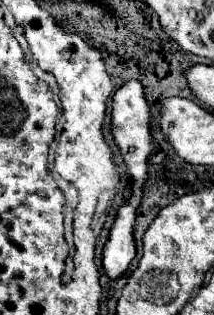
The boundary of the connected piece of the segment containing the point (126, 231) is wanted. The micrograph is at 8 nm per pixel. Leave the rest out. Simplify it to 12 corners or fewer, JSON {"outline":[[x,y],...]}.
{"outline":[[122,205],[102,252],[110,278],[136,256],[136,209]]}

